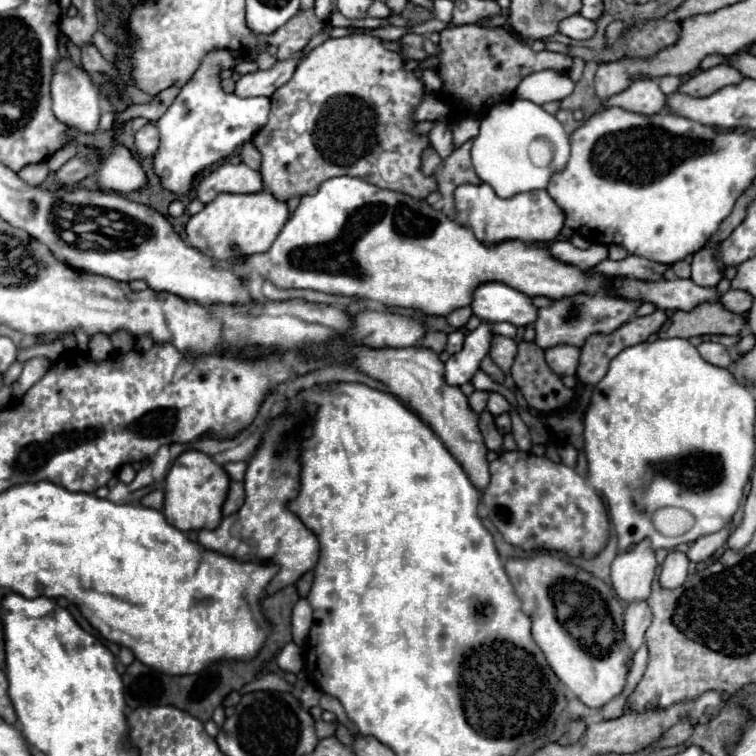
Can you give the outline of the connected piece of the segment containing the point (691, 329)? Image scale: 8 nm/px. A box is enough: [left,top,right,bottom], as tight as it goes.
[660,302,746,338]

